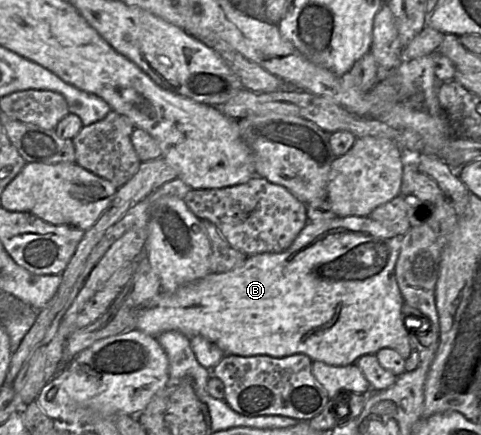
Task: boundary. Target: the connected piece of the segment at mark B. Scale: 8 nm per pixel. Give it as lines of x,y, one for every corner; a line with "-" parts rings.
349,216
318,222
309,221
292,245
283,252
252,255
243,264
231,271
210,273
202,279
180,286
171,293
160,292
139,310
136,328
154,337
165,331
178,331
189,338
192,336
202,336
216,344
226,355
267,355
280,358
293,354
305,354
313,361
324,362
331,366
346,366
356,364
361,356
367,354
376,355
382,348
391,348
397,351
404,359
407,359
410,355
410,344
402,323
401,309
404,300
395,276
395,266
401,248
401,239
400,236
368,217

